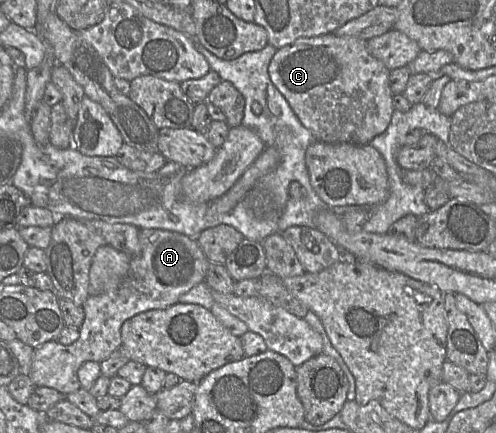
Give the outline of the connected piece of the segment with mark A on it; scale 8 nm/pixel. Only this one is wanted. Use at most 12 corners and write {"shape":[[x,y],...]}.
{"shape":[[140,229],[115,289],[88,296],[78,339],[34,349],[28,377],[63,396],[121,346],[121,326],[205,282],[196,238]]}

